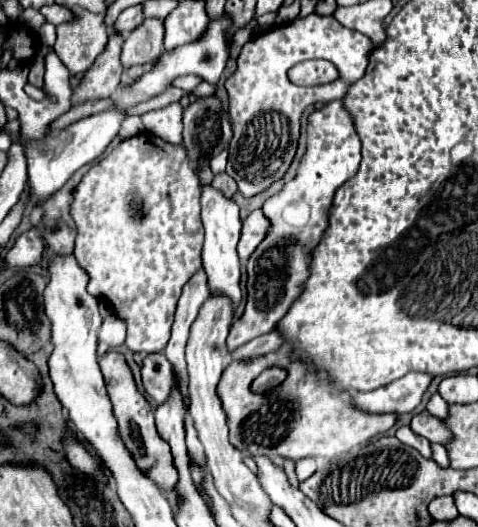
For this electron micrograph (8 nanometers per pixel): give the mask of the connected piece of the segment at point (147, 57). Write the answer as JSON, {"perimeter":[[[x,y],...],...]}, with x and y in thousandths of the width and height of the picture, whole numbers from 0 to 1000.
{"perimeter":[[[310,34],[301,38],[264,76],[255,87],[255,106],[251,118],[259,133],[276,125],[305,125],[322,118],[335,99],[343,95],[343,49],[339,38],[331,34]]]}

